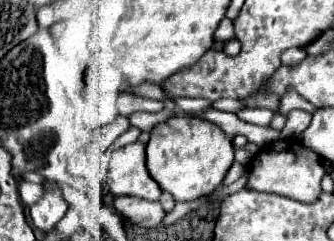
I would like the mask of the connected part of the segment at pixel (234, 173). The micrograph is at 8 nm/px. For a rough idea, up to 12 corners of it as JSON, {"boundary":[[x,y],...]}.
{"boundary":[[234,162],[223,184],[228,186],[243,175],[244,165]]}

